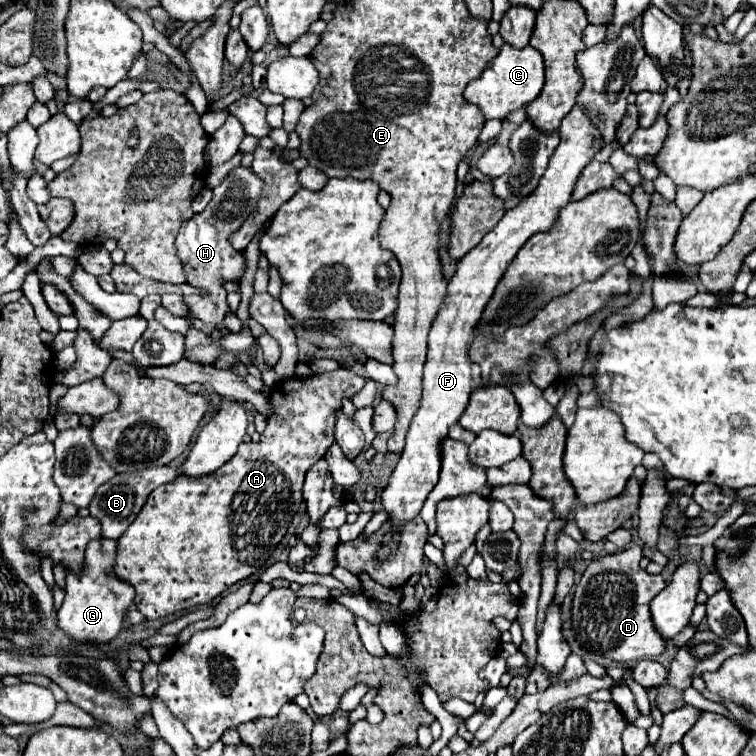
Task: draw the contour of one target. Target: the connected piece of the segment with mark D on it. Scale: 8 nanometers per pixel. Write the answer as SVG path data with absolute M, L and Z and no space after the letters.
M632 544L616 554L596 558L582 574L582 580L578 582L572 596L570 624L576 642L584 650L626 664L644 658L656 658L664 652L666 642L656 632L650 618L650 600L666 588L666 582L660 574L646 574L638 564L640 560L642 546Z

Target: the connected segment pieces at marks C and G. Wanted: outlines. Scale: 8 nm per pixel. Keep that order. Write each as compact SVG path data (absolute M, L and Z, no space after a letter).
M504 44L498 52L498 56L490 62L490 68L482 72L480 78L472 80L466 90L464 90L464 98L476 106L482 108L486 118L506 118L508 112L522 108L524 104L532 102L540 90L544 86L544 62L542 62L542 54L532 48L532 46L524 46L524 48L512 48L508 44Z
M98 538L86 546L84 568L74 572L66 570L66 598L58 610L60 628L74 640L110 642L122 628L122 618L134 602L134 586L120 580L114 572L116 540Z

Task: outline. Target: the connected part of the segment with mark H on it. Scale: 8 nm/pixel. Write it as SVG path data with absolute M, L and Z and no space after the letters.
M238 164L224 180L222 184L218 184L212 192L212 200L208 202L208 206L194 214L188 222L182 224L178 236L176 236L176 254L184 266L184 274L188 278L186 284L194 286L196 290L200 290L200 294L192 294L192 296L184 296L184 304L188 306L188 332L186 332L186 350L192 350L196 346L206 346L206 344L214 344L218 340L222 340L226 334L230 334L228 328L216 328L210 334L204 334L202 330L198 330L192 324L194 320L206 322L206 324L220 324L224 322L226 314L230 312L228 302L226 302L226 290L222 288L224 282L238 282L244 276L246 270L246 258L244 254L240 254L238 250L232 250L232 244L228 244L228 238L240 230L240 226L246 222L246 218L252 214L252 210L256 210L256 202L260 200L262 194L262 186L264 182L260 182L260 178L256 178L256 174L252 174L250 168Z

